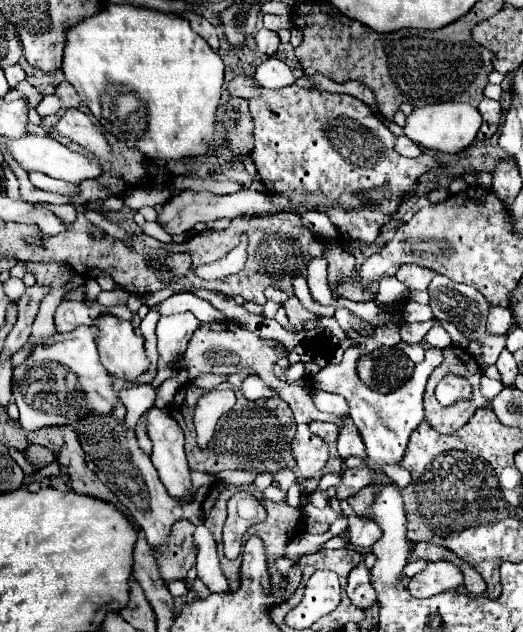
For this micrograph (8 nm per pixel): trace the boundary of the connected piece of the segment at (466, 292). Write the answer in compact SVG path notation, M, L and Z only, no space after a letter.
M435 275L427 291L429 291L429 299L431 299L429 307L431 307L433 315L437 319L453 323L469 341L477 341L481 345L481 363L483 365L495 365L497 357L505 349L505 335L489 335L485 331L485 319L487 319L487 311L489 311L487 299L477 289L471 289L469 285L463 285L463 283L455 283L443 275Z

